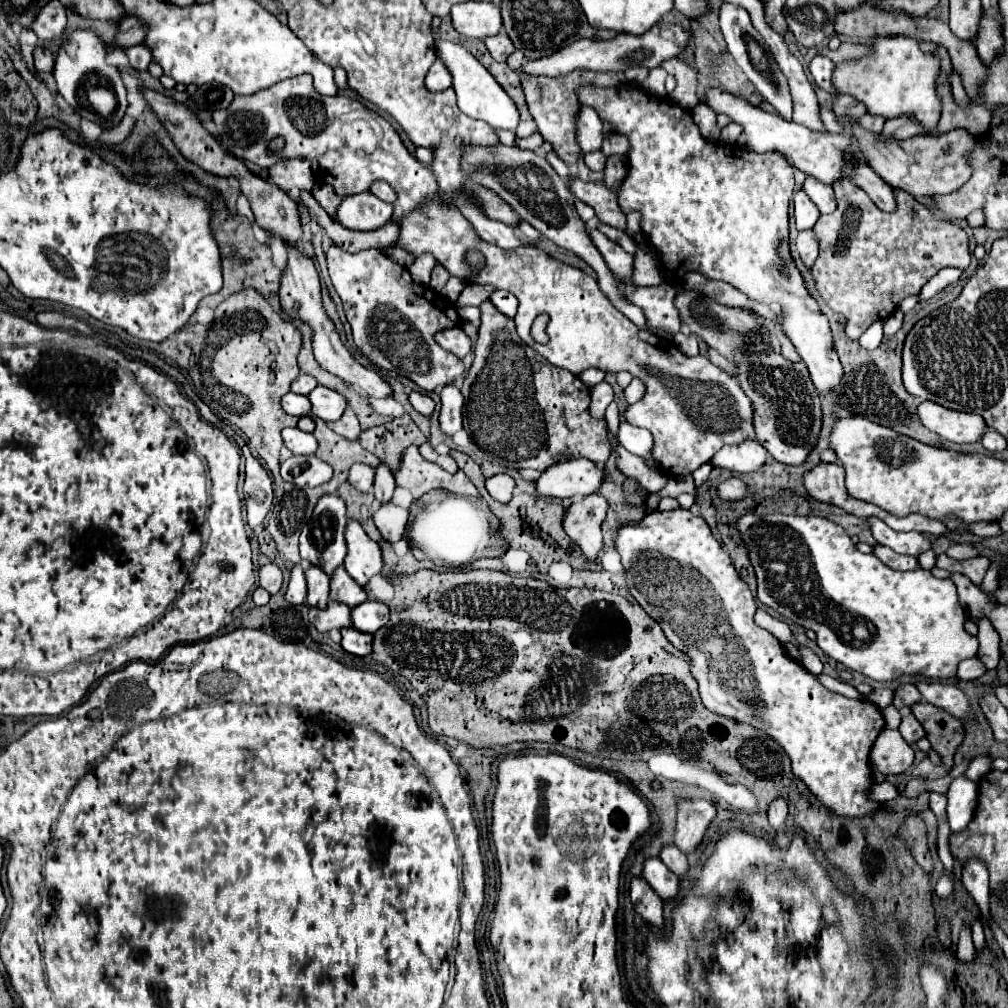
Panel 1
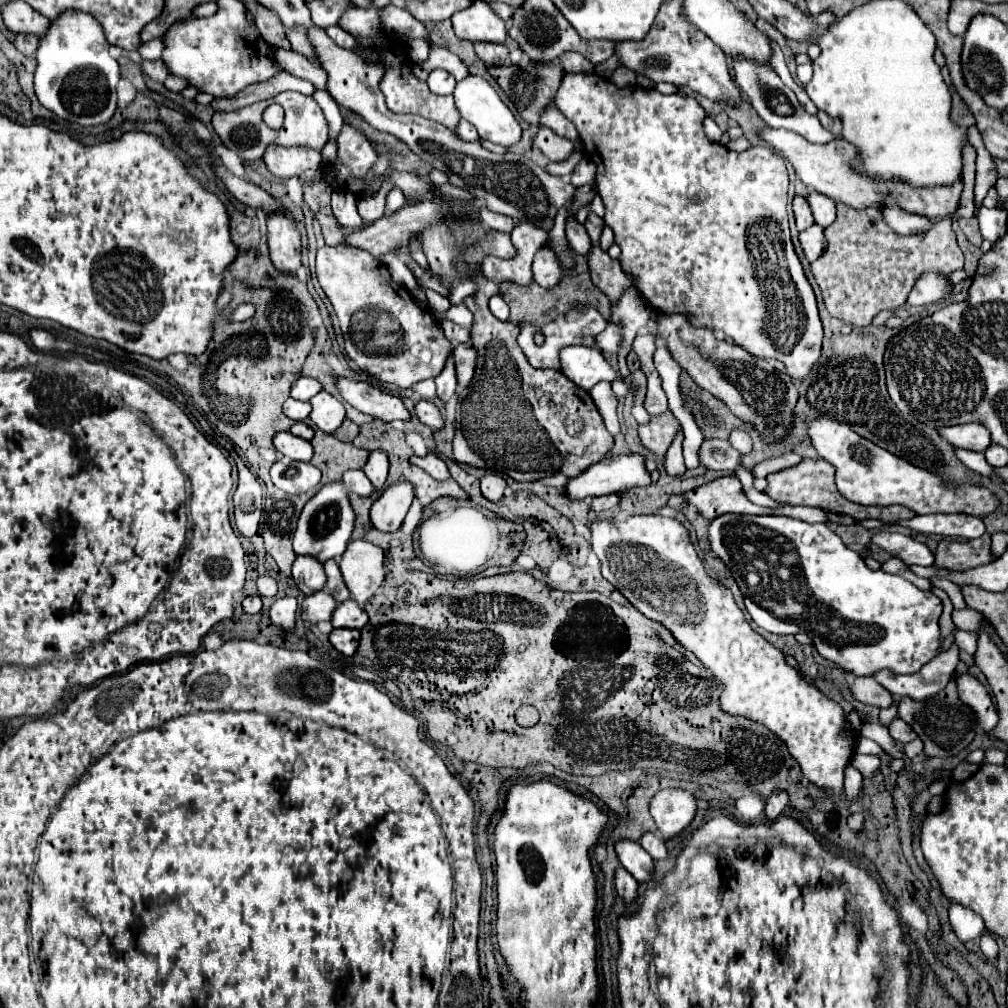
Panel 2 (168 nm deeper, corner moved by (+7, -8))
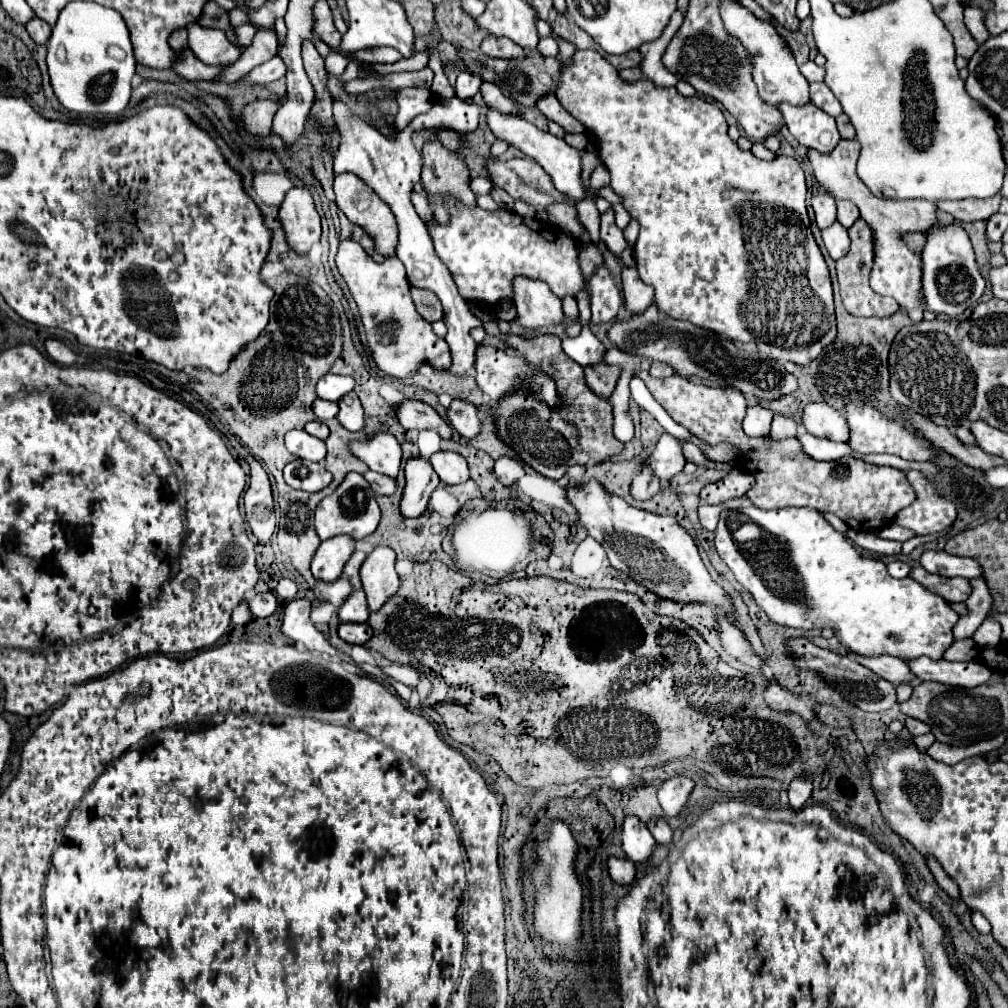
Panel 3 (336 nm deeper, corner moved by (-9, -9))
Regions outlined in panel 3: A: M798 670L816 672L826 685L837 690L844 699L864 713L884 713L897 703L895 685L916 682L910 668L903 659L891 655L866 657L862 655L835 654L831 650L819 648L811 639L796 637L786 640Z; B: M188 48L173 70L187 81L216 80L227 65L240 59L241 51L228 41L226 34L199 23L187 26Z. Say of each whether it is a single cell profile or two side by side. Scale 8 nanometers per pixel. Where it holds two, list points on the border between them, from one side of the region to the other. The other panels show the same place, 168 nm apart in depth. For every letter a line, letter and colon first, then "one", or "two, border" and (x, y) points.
A: two, border (851, 655), (873, 671), (894, 685)
B: two, border (187, 48), (204, 63), (226, 65)

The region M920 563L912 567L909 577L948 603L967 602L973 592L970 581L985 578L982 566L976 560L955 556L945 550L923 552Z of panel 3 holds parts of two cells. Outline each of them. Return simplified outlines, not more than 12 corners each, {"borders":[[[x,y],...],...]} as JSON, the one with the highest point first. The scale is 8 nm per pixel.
{"borders":[[[945,550],[922,553],[921,566],[939,576],[985,578],[973,558]],[[921,565],[909,577],[948,603],[965,603],[969,580],[939,576]]]}

